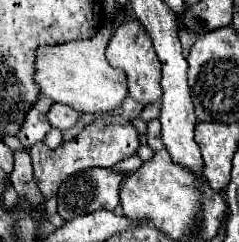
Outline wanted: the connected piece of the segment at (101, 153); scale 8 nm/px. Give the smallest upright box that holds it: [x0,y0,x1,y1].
[29,116,139,198]

